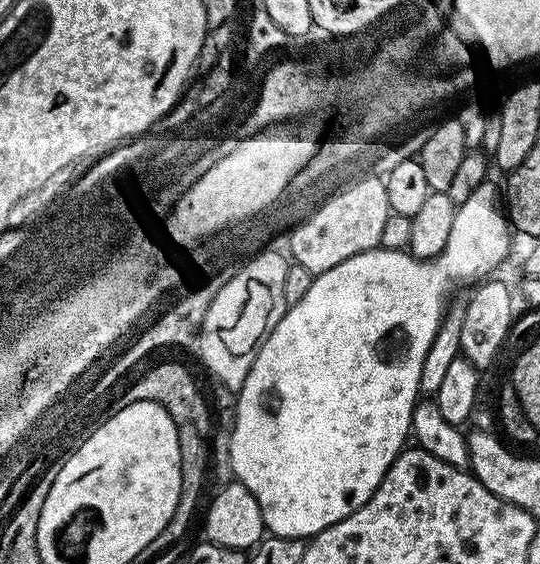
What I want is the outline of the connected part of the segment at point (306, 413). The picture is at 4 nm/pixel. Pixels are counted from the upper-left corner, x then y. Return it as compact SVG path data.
M490 180L483 182L480 188L476 188L476 192L472 192L472 196L468 196L468 200L460 203L456 216L452 220L452 232L448 236L448 244L444 244L442 253L434 258L415 258L406 250L375 248L368 252L360 252L344 260L344 264L336 264L336 268L328 268L328 272L317 275L312 288L308 288L304 300L300 300L300 304L289 307L282 315L282 319L263 338L262 345L258 347L256 360L250 365L250 371L242 389L236 394L236 409L233 411L232 419L234 431L230 434L230 466L234 469L233 477L241 482L244 488L248 488L252 496L256 496L256 504L260 504L262 513L262 525L271 535L279 534L289 538L309 540L324 528L344 520L370 499L372 492L376 492L380 480L384 480L388 468L402 453L412 434L410 421L414 403L420 398L418 385L424 356L428 356L428 348L432 348L432 340L442 327L444 315L447 313L445 312L446 301L449 300L450 293L460 289L461 286L468 285L469 282L477 283L479 280L489 279L493 275L490 273L510 254L512 227L500 205L499 187L497 190L492 182Z

